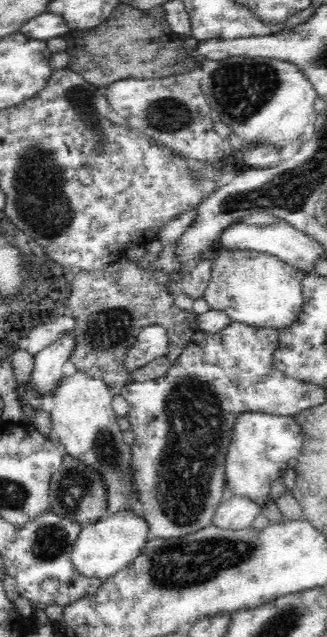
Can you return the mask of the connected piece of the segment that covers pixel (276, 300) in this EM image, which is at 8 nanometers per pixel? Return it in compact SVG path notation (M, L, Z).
M219 248L208 261L211 274L203 297L211 309L227 311L233 321L276 329L299 314L305 276L278 256L251 248Z

